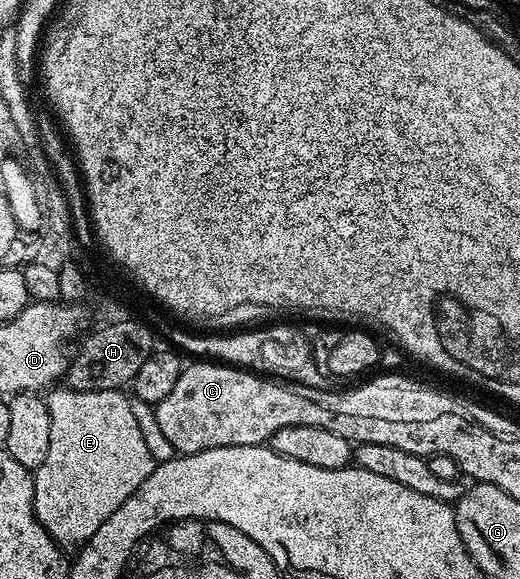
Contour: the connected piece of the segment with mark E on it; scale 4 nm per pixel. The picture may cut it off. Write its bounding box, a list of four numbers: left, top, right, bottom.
[33,387,157,550]

